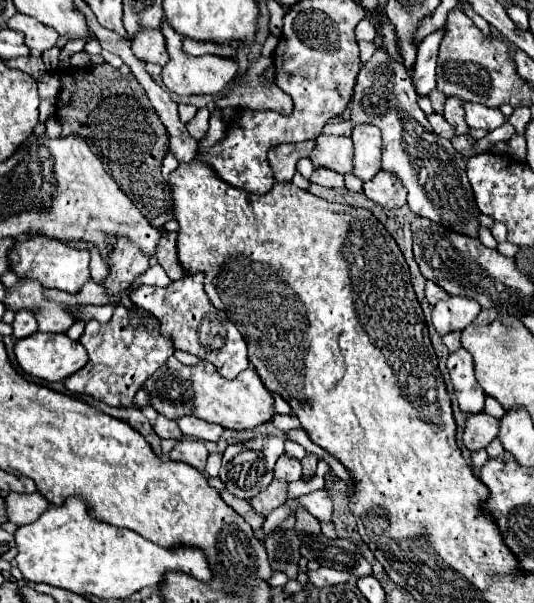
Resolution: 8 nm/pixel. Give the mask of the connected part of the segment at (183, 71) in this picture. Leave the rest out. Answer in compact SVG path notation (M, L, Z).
M163 19L161 33L165 37L165 47L169 53L169 63L161 71L161 81L165 87L177 95L219 95L227 91L227 87L233 83L238 74L238 63L233 59L217 57L217 55L201 55L193 57L183 51L183 37Z

